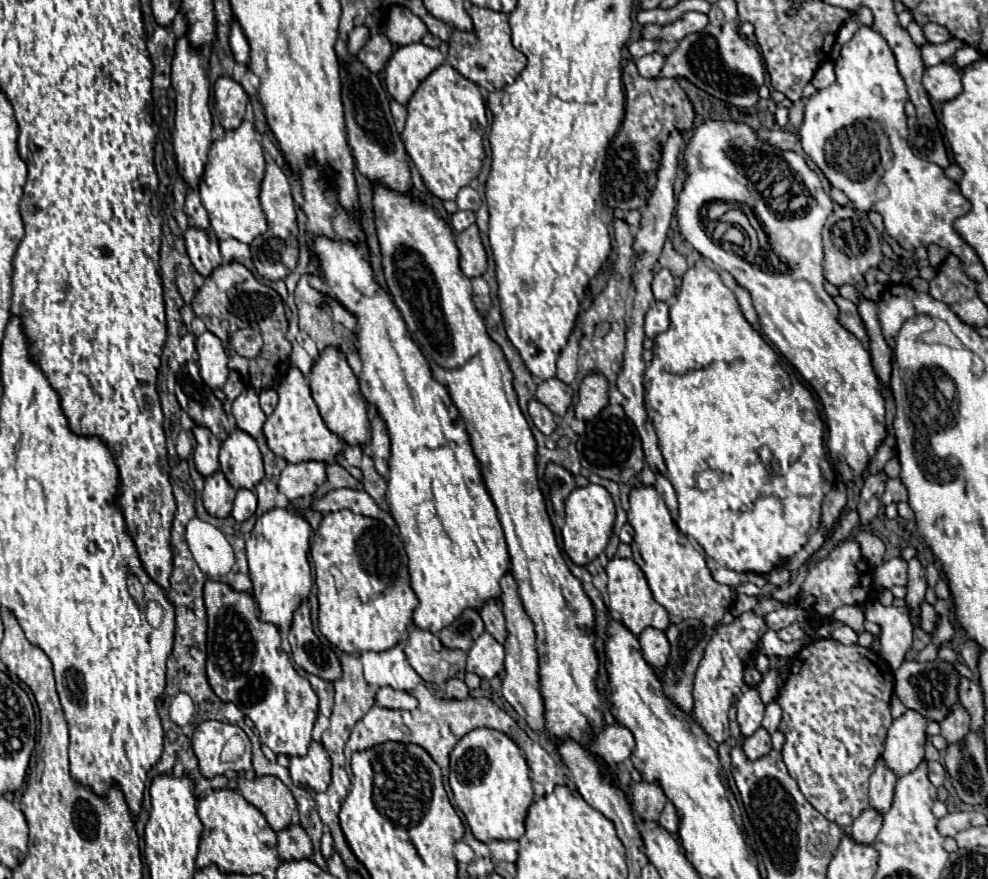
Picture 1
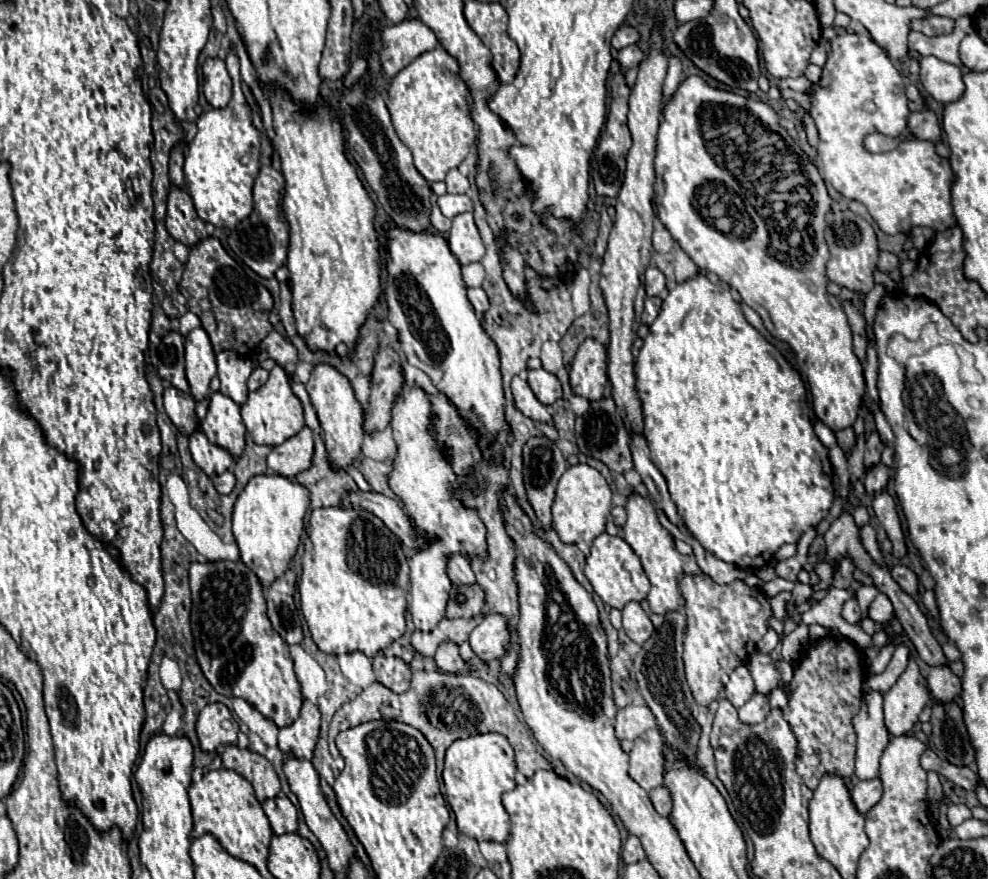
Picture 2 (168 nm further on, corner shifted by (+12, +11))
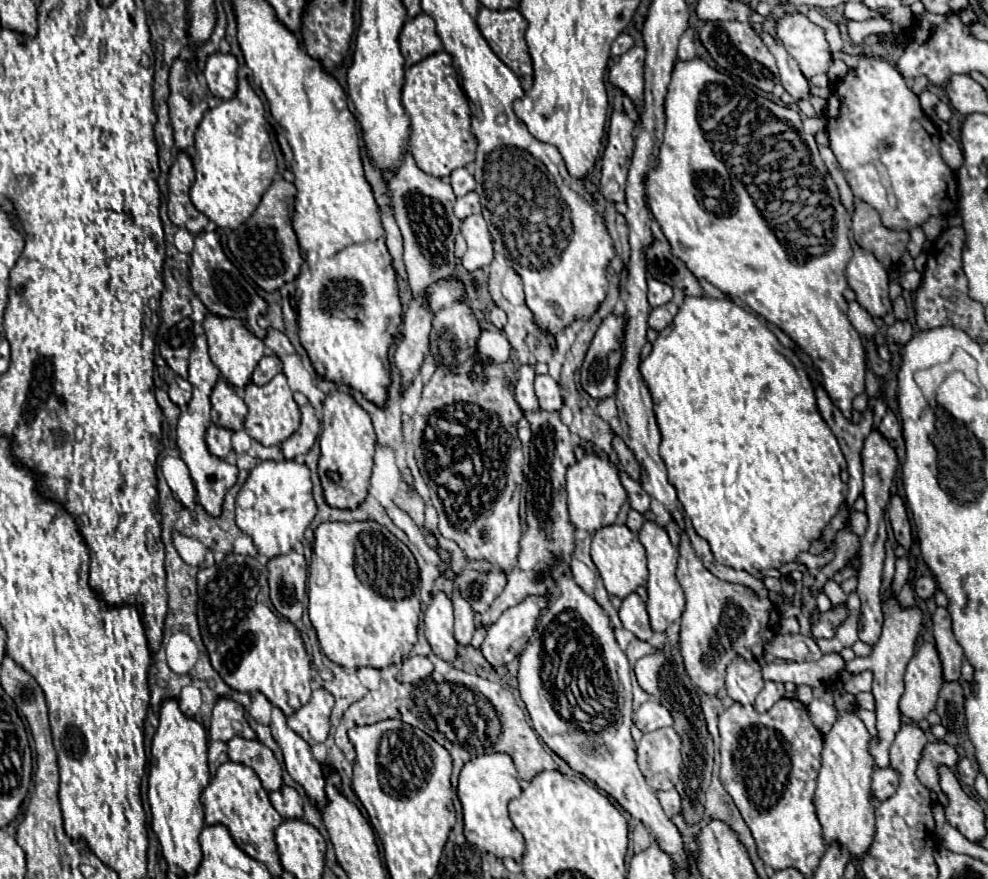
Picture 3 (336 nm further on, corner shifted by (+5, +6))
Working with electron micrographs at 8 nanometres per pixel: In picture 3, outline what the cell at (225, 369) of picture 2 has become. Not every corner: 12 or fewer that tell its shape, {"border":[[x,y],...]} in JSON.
{"border":[[209,314],[209,356],[245,388],[265,354],[263,340],[239,318]]}

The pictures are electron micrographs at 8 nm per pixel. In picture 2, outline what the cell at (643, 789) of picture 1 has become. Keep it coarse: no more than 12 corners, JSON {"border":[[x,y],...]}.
{"border":[[660,729],[634,739],[628,773],[644,791],[662,785]]}

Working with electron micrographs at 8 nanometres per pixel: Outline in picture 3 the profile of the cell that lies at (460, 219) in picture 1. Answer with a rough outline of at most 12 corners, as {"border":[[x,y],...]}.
{"border":[[469,192],[455,202],[457,218],[481,212],[479,196]]}

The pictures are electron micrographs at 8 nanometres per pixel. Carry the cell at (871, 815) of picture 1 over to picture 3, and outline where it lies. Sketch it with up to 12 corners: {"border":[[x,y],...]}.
{"border":[[875,768],[873,794],[887,800],[899,786],[899,774],[887,768]]}

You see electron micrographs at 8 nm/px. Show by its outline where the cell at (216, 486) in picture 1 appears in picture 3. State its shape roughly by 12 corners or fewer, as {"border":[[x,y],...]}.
{"border":[[209,426],[207,446],[211,454],[227,458],[231,434],[221,426]]}

